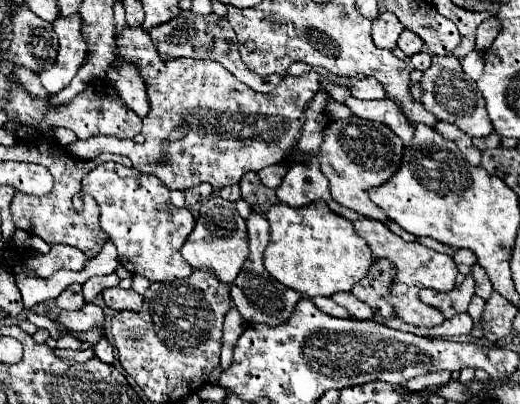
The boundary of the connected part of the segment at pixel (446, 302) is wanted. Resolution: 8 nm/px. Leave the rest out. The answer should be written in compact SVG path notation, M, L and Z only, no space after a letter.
M467 275L465 281L463 281L463 285L455 287L449 293L439 293L439 291L433 291L433 289L423 289L419 293L419 297L421 297L423 303L441 309L443 315L445 315L445 319L449 319L455 313L467 311L469 301L473 297L473 291L475 291L475 281L473 281L471 275Z

